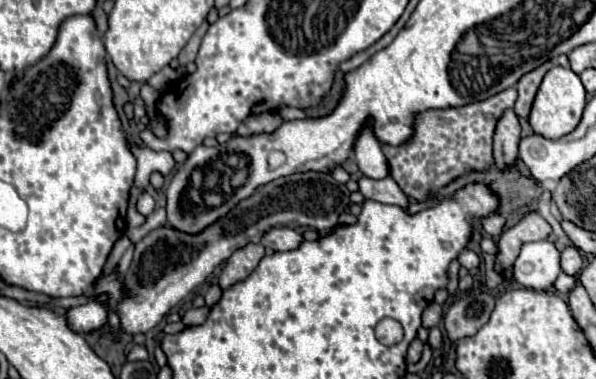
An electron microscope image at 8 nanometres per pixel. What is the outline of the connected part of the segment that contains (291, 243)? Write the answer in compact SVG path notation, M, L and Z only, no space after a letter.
M270 228L260 242L262 246L272 250L294 250L302 240L302 234L298 234L292 228Z

